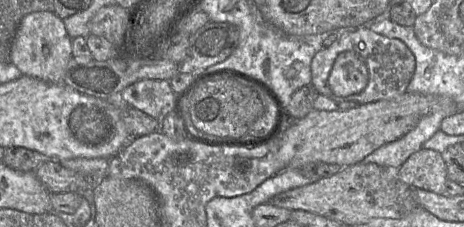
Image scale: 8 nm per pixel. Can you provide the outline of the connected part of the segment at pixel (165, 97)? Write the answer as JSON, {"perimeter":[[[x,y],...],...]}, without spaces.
{"perimeter":[[[142,79],[124,88],[119,101],[143,111],[161,123],[173,111],[175,94],[169,80]]]}

